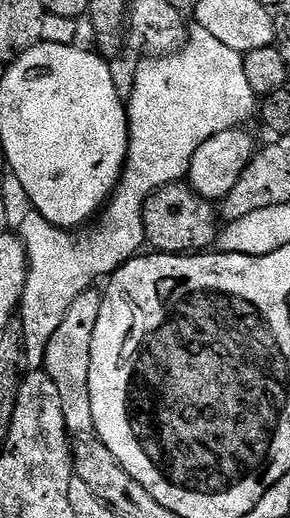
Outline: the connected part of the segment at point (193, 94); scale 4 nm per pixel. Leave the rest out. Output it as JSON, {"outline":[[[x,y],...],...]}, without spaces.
{"outline":[[[193,26],[183,47],[179,47],[173,55],[144,57],[139,61],[141,63],[136,67],[136,76],[132,79],[132,96],[126,99],[128,159],[124,162],[124,172],[120,175],[111,199],[99,216],[101,219],[98,227],[69,231],[47,222],[34,209],[18,229],[28,259],[28,275],[26,285],[23,286],[18,318],[23,325],[23,336],[26,337],[26,363],[29,371],[43,370],[46,348],[55,330],[62,325],[74,301],[95,284],[94,279],[110,277],[121,265],[128,263],[143,250],[147,239],[142,212],[148,195],[168,183],[181,182],[187,176],[194,153],[198,153],[198,145],[231,127],[247,124],[247,119],[257,114],[258,97],[254,89],[250,89],[250,81],[246,81],[243,54],[230,49],[230,45],[222,45],[222,41],[206,33],[206,29]]]}

